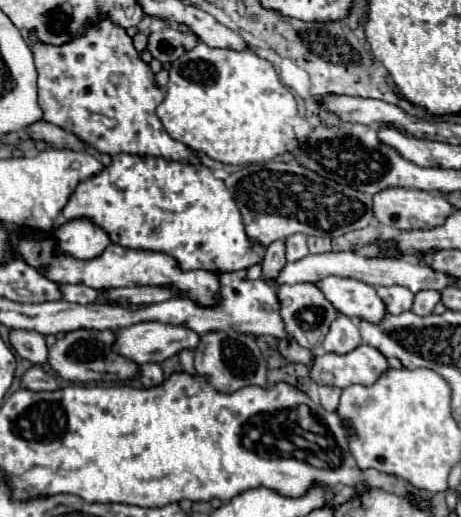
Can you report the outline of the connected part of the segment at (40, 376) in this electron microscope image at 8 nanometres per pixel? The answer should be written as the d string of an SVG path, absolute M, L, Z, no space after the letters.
M31 367L25 371L25 375L21 377L21 387L29 389L29 391L53 391L53 389L59 389L57 387L57 381L55 377L45 371L43 367Z

